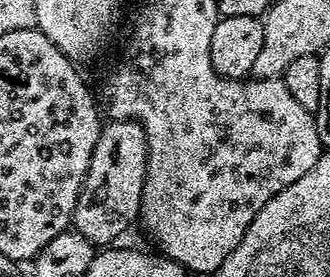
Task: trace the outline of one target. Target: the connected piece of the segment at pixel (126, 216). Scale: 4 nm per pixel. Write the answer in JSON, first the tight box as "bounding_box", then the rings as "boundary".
{"bounding_box":[73,120,146,247],"boundary":[[[107,120],[92,151],[90,170],[78,192],[73,228],[96,247],[106,247],[130,224],[139,220],[138,212],[146,178],[146,136],[134,121]]]}

